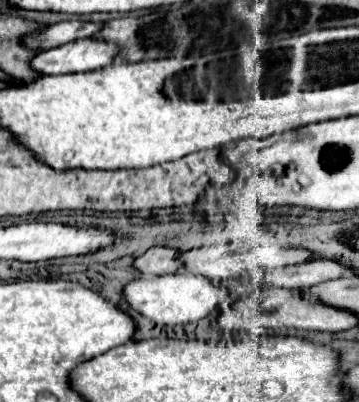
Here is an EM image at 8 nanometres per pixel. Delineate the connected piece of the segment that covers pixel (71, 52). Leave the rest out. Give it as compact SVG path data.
M79 40L59 46L55 50L45 50L31 58L31 70L39 74L71 74L71 72L89 72L103 68L115 60L119 48L101 42L101 40Z

